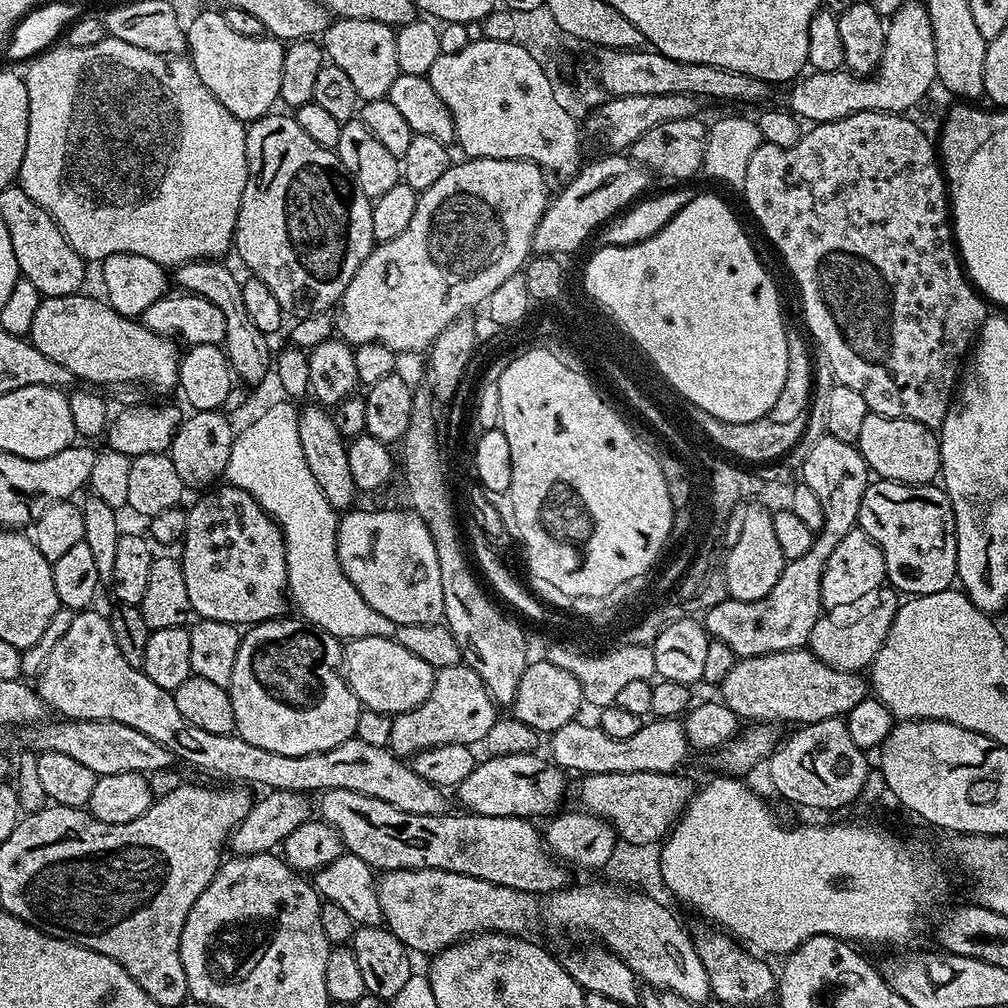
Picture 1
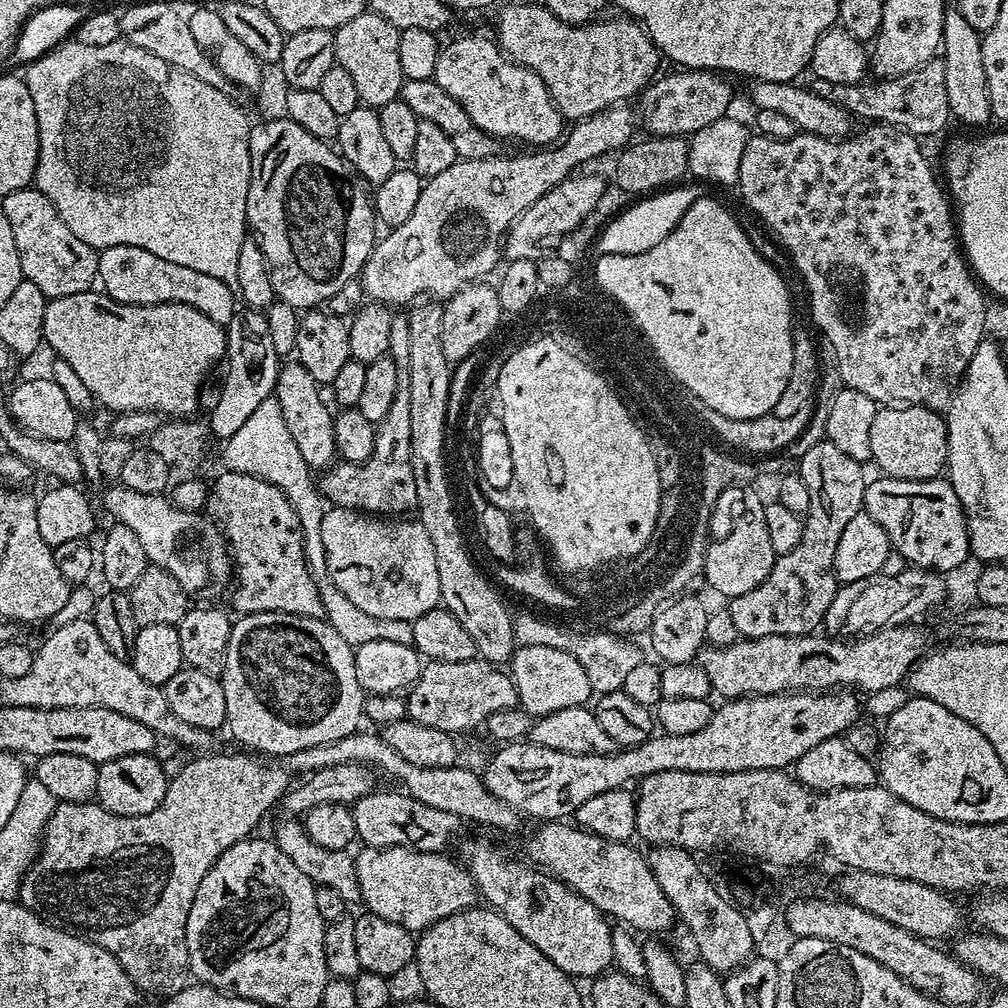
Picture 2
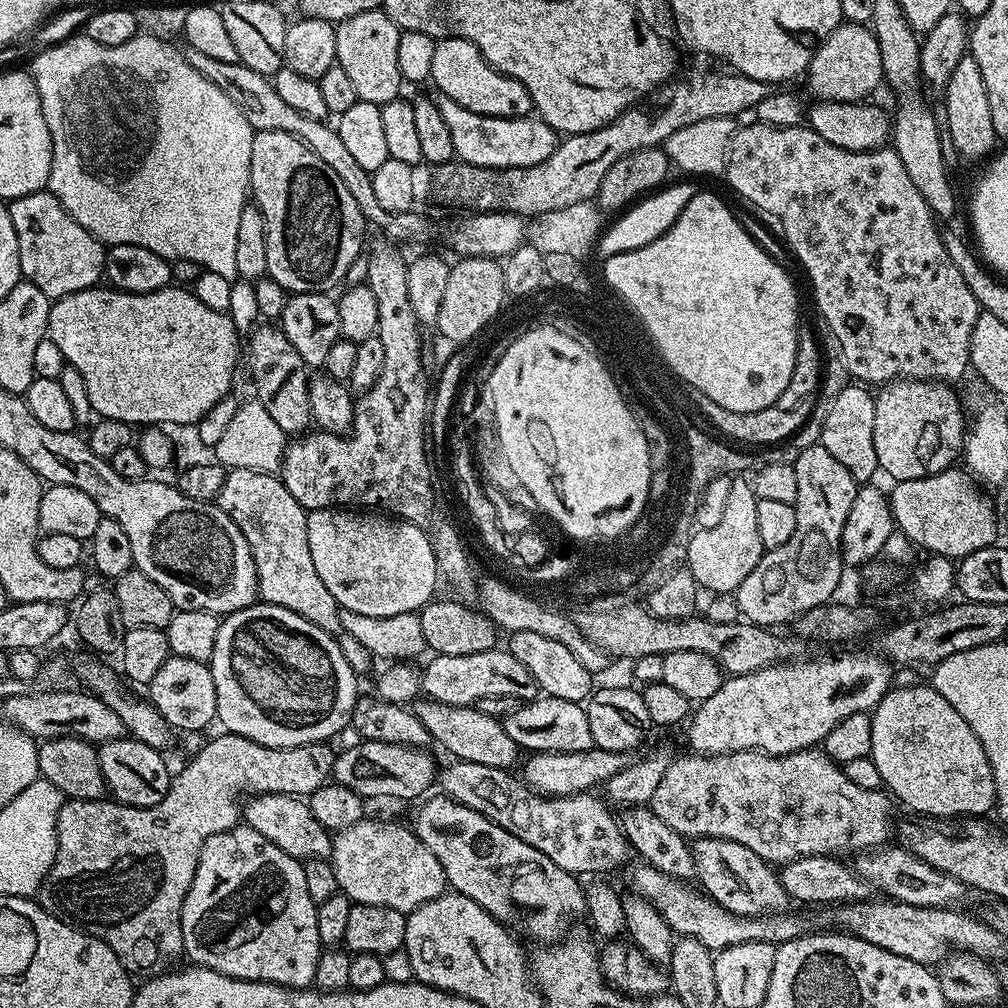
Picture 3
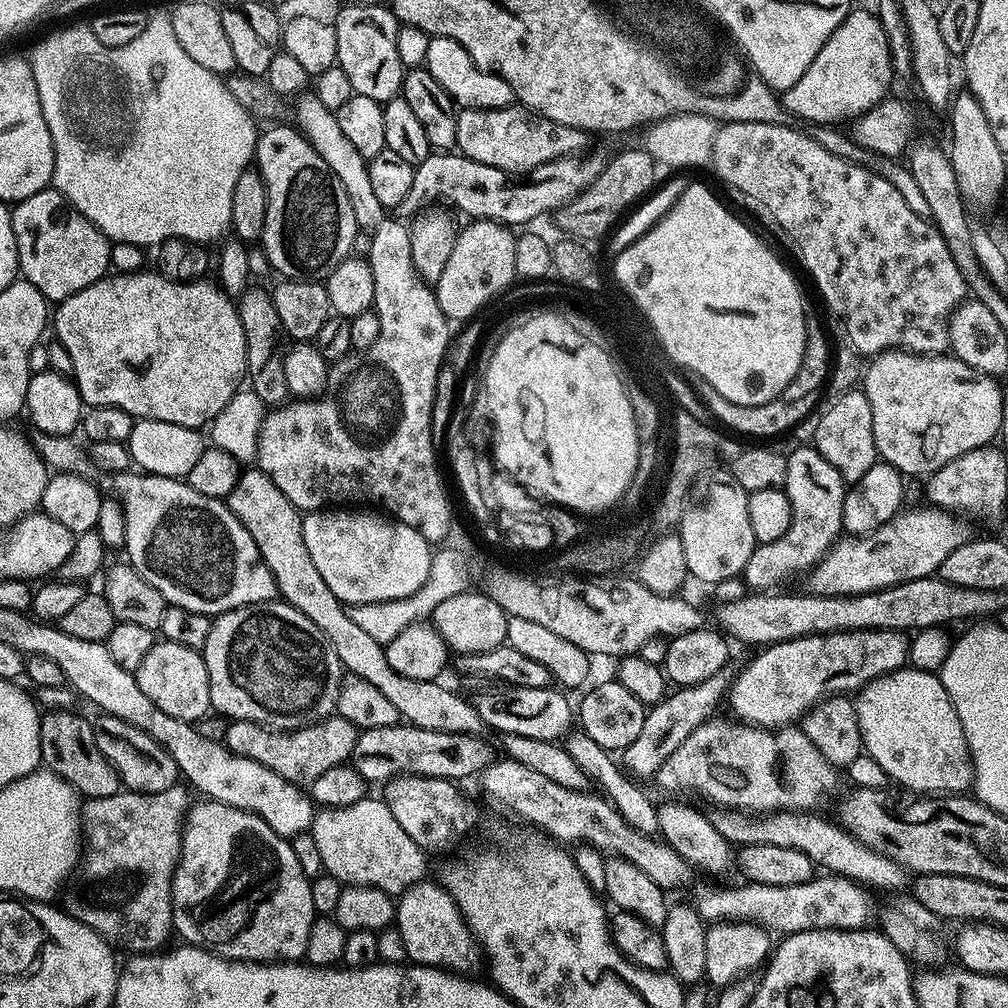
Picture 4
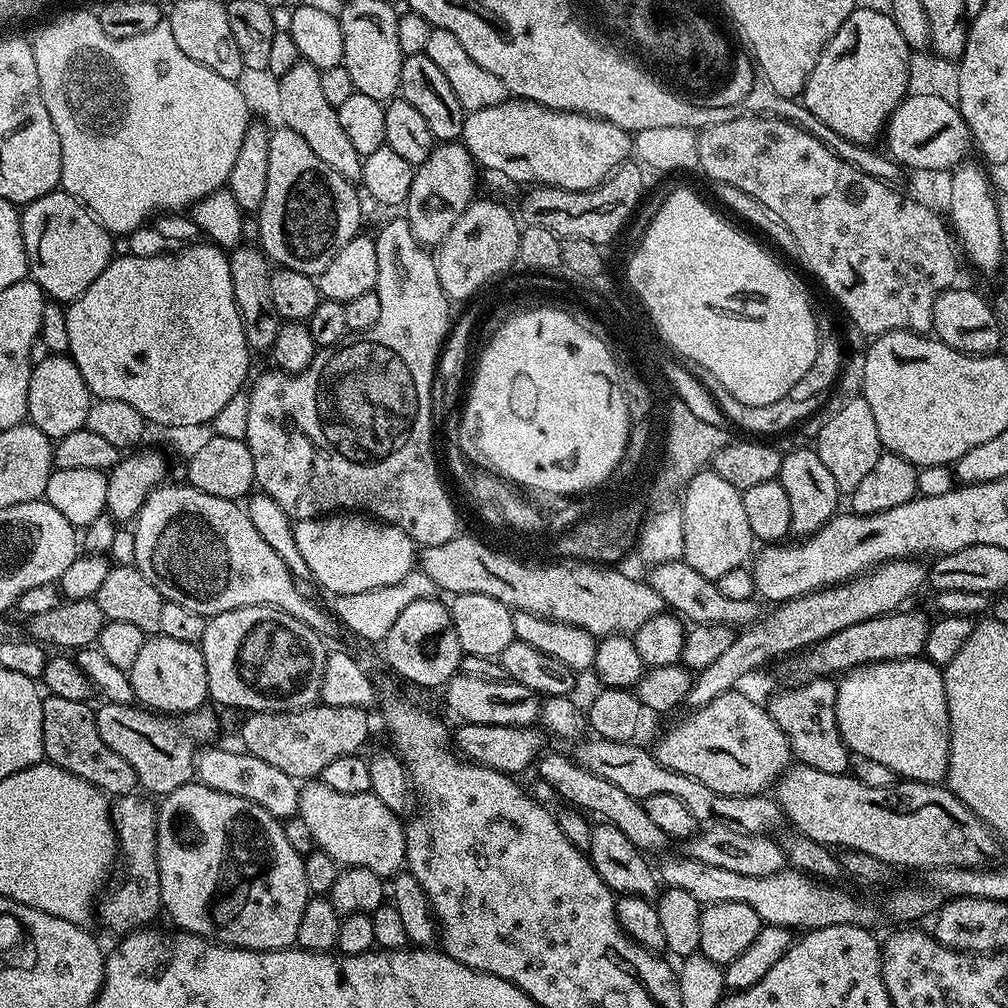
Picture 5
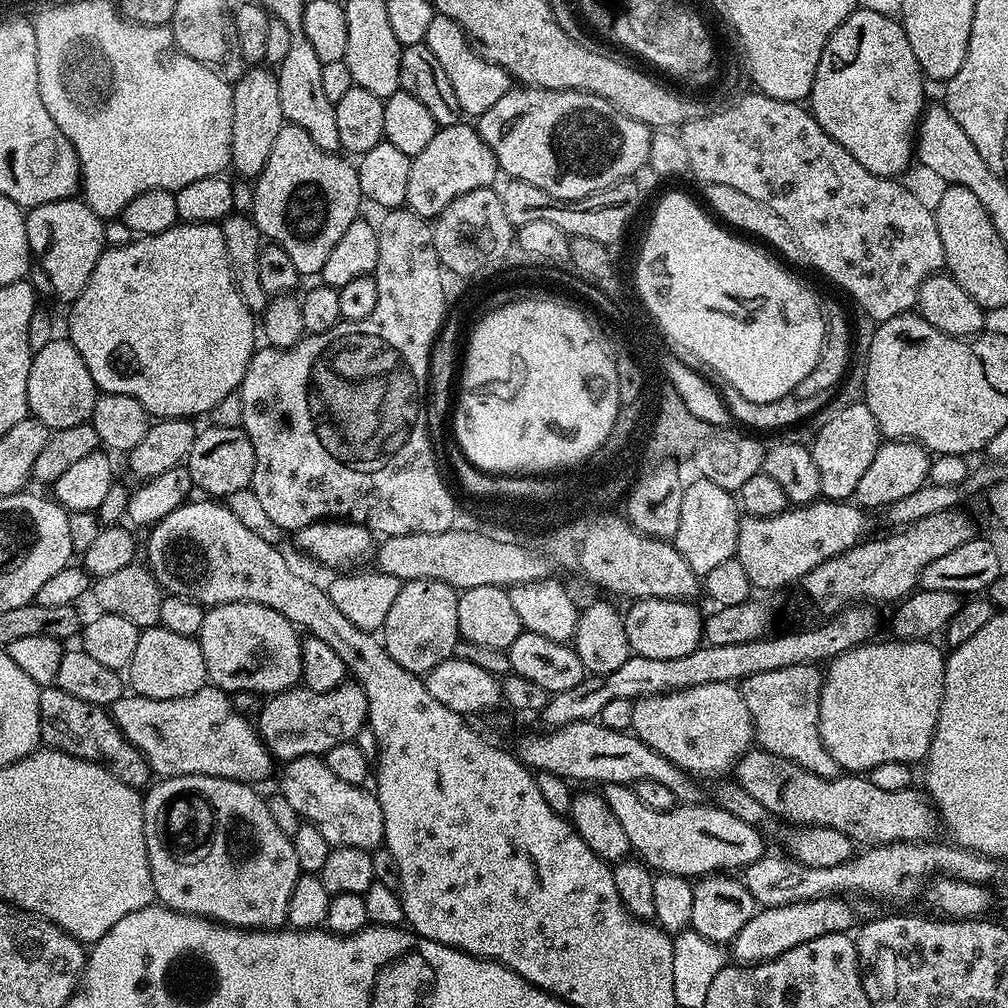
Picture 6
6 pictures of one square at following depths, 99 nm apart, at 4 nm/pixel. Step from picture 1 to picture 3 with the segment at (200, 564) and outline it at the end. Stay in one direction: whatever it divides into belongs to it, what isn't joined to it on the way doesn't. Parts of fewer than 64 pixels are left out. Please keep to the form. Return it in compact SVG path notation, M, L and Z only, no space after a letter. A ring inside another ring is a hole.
M231 469L222 482L218 503L234 526L242 530L242 538L246 538L250 546L258 574L259 599L265 604L294 610L294 614L314 622L314 626L335 636L342 650L342 658L346 658L346 662L350 662L358 674L370 671L374 665L372 652L366 650L358 638L341 629L342 609L336 603L334 594L326 590L326 582L318 578L314 558L310 558L310 538L306 538L308 512L300 505L298 498L286 490L283 479L270 472Z

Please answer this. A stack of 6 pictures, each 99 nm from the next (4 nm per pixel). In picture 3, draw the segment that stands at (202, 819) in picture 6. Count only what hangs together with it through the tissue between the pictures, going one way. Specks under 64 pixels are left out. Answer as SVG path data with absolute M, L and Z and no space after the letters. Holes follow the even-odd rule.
M237 826L226 830L222 834L214 834L202 846L198 866L194 874L194 882L186 894L186 902L182 902L182 938L184 939L184 956L193 965L218 970L218 974L226 974L230 978L239 980L257 980L258 982L270 982L281 984L287 988L310 988L315 985L316 971L318 970L318 958L322 951L322 945L318 938L318 918L316 917L316 903L310 898L306 891L306 874L304 865L296 860L286 850L278 850L274 842L262 838L258 830L247 826Z

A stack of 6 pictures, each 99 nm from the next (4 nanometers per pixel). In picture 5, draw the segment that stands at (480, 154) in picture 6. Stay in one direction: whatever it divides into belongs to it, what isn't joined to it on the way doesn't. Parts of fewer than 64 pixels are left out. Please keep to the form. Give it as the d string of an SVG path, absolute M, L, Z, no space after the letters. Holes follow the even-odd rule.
M460 142L437 143L430 158L426 158L426 162L422 162L413 171L406 219L414 230L414 238L418 238L420 244L438 246L444 241L446 234L450 234L450 226L458 222L460 215L477 195L476 172L478 173L476 161Z

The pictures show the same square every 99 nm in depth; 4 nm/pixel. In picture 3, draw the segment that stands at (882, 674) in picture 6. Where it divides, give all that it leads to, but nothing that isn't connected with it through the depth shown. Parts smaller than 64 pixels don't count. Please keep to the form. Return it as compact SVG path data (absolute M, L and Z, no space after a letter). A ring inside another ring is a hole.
M919 682L909 688L893 687L877 702L870 715L872 717L872 755L870 758L874 762L874 766L878 766L878 774L882 774L884 788L897 801L900 799L906 807L913 808L913 813L937 818L984 818L987 817L988 811L996 808L996 783L990 766L990 758L986 758L986 750L982 750L982 742L978 742L974 730L970 730L970 726L966 726L966 718L962 718L962 714L958 714L958 710L954 710L954 706L950 706L950 702L946 702L946 698L942 694L938 694L936 688L924 682Z

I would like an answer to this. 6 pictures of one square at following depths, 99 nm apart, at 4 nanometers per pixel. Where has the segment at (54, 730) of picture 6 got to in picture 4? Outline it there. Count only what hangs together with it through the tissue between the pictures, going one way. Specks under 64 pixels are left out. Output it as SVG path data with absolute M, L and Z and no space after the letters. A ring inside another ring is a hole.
M50 710L40 721L40 759L43 767L58 774L81 797L110 798L122 791L120 775L114 770L111 762L98 750L98 742L94 742L93 721L78 716L74 710Z

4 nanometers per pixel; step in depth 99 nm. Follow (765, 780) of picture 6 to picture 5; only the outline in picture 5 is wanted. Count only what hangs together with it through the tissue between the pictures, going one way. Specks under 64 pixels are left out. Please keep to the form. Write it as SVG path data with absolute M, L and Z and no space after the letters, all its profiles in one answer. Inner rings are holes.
M793 763L788 771L776 781L774 785L774 799L780 805L780 811L783 815L797 827L795 828L799 835L807 836L813 839L814 842L825 844L827 846L835 846L837 849L852 849L854 851L865 851L866 854L872 854L875 858L882 859L897 869L901 868L924 868L923 870L931 870L933 868L975 868L977 866L987 865L996 856L996 844L998 845L997 837L994 835L991 828L984 821L979 820L974 813L969 810L958 799L952 791L943 783L938 784L918 784L915 782L900 782L890 788L882 790L874 790L874 786L862 786L862 782L856 780L855 775L845 774L826 774L822 770L814 770L809 764Z

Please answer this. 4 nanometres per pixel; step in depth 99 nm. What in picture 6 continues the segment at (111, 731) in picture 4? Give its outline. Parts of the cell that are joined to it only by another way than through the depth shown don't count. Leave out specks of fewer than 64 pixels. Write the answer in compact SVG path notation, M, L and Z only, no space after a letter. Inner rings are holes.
M205 686L182 698L146 698L126 694L110 705L112 720L142 753L157 777L221 776L257 782L272 772L274 757L251 719L238 714L224 689Z

